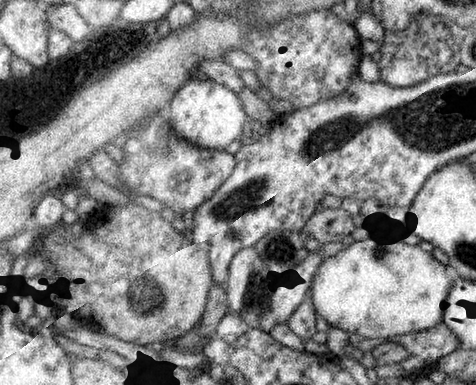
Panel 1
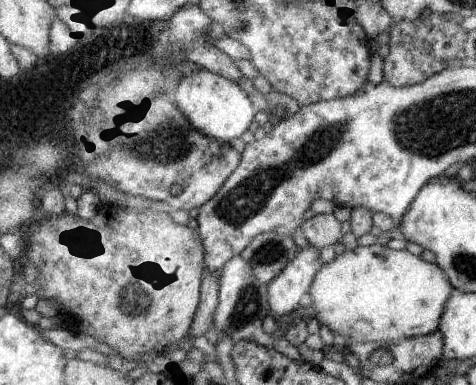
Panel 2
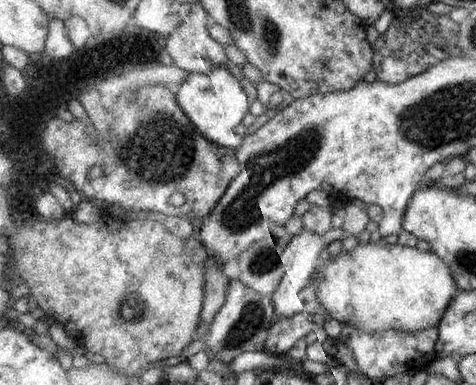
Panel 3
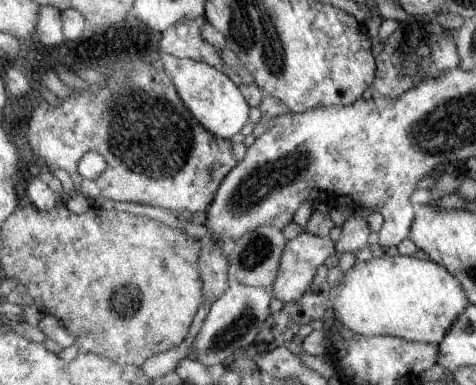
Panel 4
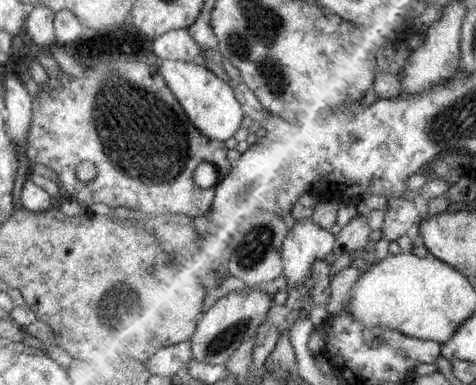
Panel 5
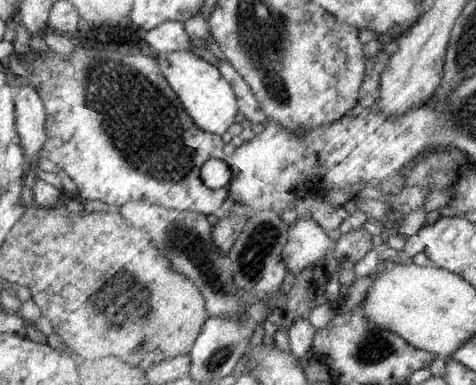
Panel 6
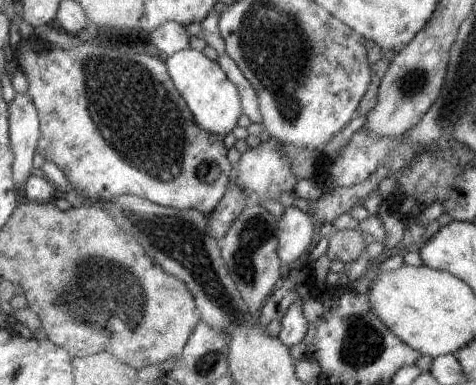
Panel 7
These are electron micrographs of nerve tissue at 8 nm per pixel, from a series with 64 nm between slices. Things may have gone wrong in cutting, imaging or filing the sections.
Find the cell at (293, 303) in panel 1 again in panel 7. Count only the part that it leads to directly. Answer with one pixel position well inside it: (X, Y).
(297, 231)

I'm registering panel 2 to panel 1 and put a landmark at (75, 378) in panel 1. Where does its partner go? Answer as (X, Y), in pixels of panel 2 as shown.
(68, 382)

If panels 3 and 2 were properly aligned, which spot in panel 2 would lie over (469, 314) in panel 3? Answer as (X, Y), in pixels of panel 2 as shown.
(472, 323)

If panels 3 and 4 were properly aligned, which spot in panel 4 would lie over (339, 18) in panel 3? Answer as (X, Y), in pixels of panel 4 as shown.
(342, 27)

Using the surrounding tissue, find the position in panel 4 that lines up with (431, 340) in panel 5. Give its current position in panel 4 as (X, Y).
(427, 345)

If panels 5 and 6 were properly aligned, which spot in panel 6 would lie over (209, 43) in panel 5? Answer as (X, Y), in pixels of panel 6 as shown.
(206, 36)

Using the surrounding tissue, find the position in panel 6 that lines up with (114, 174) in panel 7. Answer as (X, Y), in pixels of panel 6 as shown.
(121, 176)

